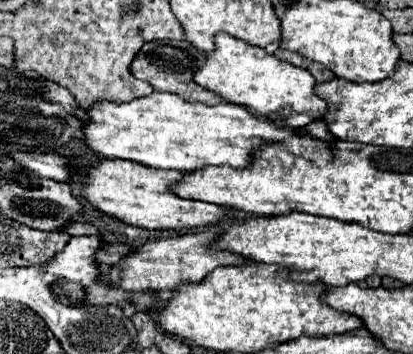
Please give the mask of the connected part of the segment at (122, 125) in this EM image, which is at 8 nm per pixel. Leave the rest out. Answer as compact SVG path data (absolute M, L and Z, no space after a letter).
M150 93L130 103L96 101L86 109L88 123L82 127L84 145L104 159L124 159L156 169L194 171L208 165L246 167L252 159L250 149L264 145L266 139L286 139L296 133L332 141L324 121L314 121L304 129L278 129L262 117L250 115L246 109L230 103L216 107L204 103L188 103L172 93Z

